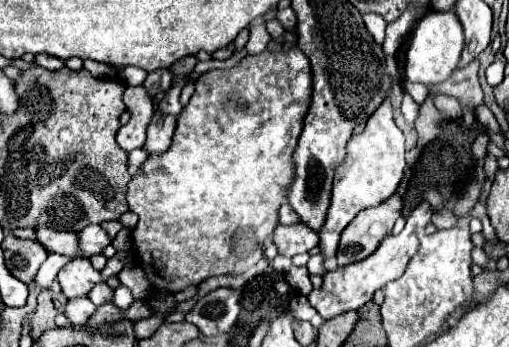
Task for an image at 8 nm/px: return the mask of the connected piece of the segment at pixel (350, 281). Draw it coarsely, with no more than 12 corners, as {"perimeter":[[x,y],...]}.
{"perimeter":[[422,201],[398,235],[324,275],[308,295],[324,317],[356,311],[402,277],[432,219]]}

